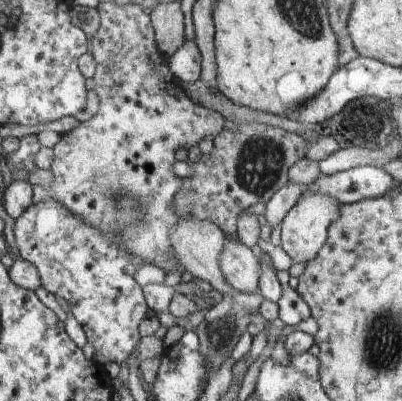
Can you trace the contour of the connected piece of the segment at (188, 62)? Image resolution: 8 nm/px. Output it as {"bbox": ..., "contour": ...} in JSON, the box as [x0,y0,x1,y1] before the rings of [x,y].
{"bbox":[168,39,204,82],"contour":[[[195,39],[186,40],[184,46],[168,61],[169,70],[178,78],[178,81],[196,82],[201,78],[204,56]]]}

